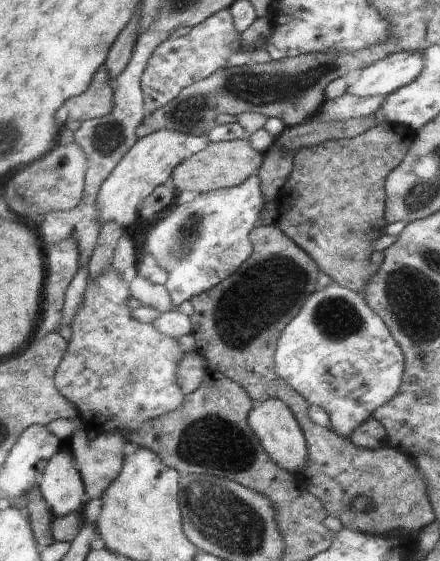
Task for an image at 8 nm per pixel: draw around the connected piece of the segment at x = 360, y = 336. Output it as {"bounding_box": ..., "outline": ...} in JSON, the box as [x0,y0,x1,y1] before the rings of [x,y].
{"bounding_box":[275,283,404,438],"outline":[[[337,283],[325,287],[323,290],[316,290],[307,298],[305,304],[303,304],[301,310],[299,310],[299,314],[297,314],[291,322],[288,322],[287,326],[281,331],[281,336],[279,336],[275,349],[275,372],[277,372],[277,376],[283,378],[291,388],[301,394],[309,406],[321,406],[321,408],[329,414],[331,422],[330,429],[333,430],[333,432],[337,432],[339,436],[343,436],[343,438],[350,438],[353,430],[355,430],[361,422],[365,422],[365,420],[373,414],[374,410],[377,410],[377,408],[383,406],[383,404],[387,404],[387,402],[397,394],[397,390],[399,390],[402,383],[404,368],[403,351],[393,338],[393,335],[389,332],[383,319],[379,318],[379,315],[375,314],[374,310],[371,310],[371,307],[365,302],[362,293],[349,290],[349,288],[339,286]]]}

